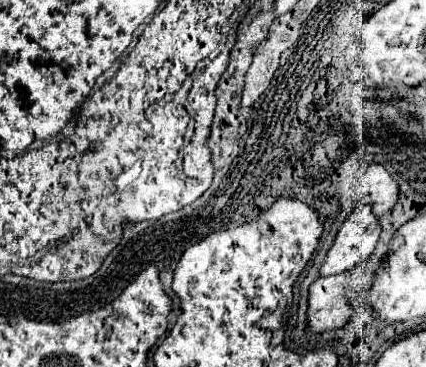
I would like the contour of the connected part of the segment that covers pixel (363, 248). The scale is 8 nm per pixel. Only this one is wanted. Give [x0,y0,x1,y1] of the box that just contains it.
[321,204,381,276]

